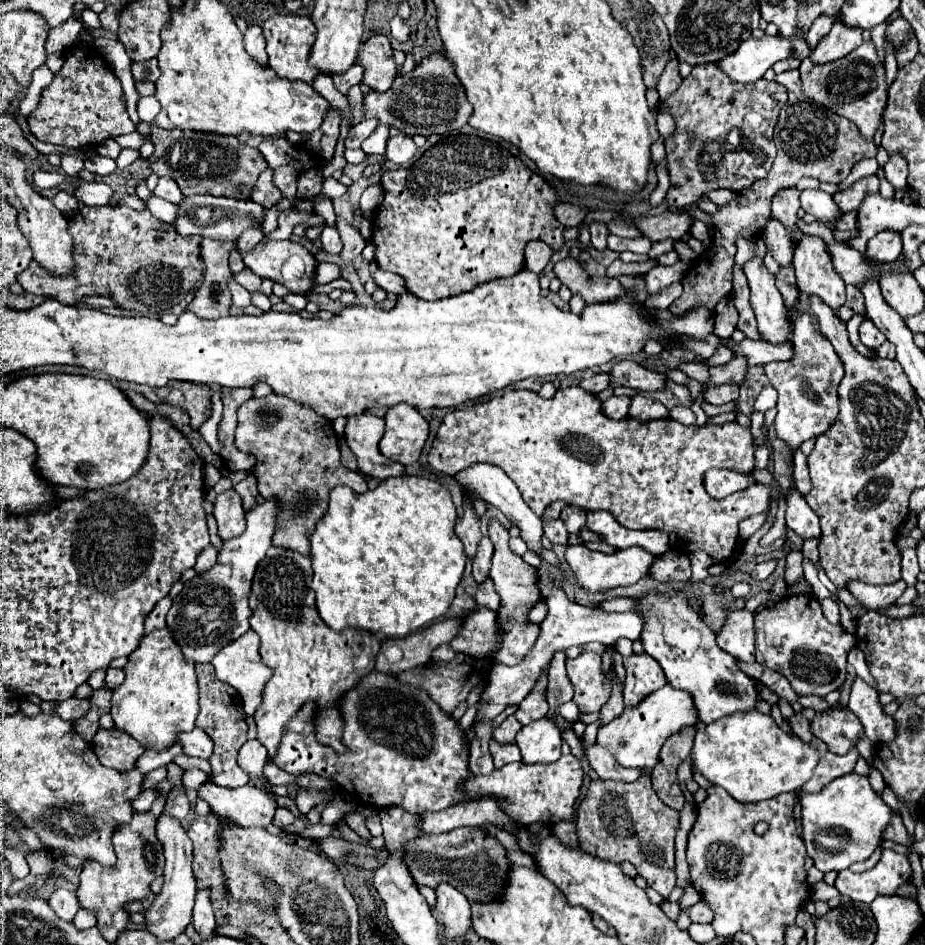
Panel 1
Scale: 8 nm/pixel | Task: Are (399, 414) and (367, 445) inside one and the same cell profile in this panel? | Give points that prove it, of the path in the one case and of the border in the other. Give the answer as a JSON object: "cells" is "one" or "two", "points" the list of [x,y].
{"cells":"two","points":[[384,419],[385,431],[378,445],[379,452],[385,458],[401,463],[407,468]]}

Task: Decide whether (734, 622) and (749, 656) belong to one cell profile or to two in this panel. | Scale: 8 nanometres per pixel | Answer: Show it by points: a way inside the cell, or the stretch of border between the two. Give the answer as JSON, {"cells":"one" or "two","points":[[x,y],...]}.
{"cells":"one","points":[[737,640]]}

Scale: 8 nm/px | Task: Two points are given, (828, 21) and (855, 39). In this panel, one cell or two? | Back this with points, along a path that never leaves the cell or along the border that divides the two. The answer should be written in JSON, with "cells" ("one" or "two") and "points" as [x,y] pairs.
{"cells":"two","points":[[812,49],[815,48],[818,41],[821,41],[823,36],[829,34],[833,24],[838,21]]}

